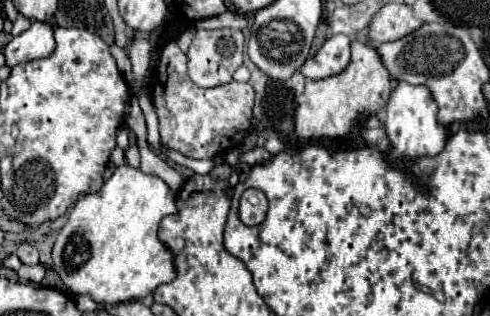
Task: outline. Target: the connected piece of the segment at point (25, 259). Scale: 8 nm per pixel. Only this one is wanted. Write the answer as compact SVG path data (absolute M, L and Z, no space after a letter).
M20 243L16 249L16 255L24 265L38 265L38 249L30 243Z

